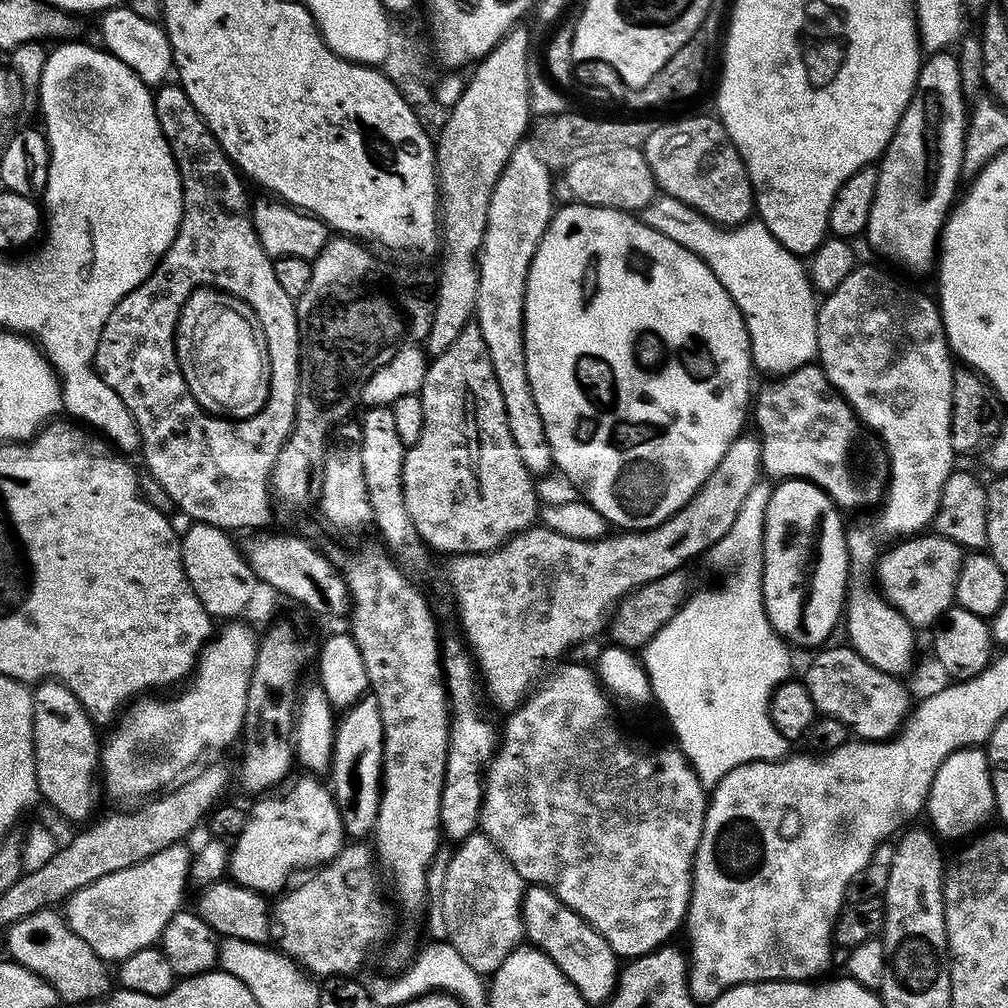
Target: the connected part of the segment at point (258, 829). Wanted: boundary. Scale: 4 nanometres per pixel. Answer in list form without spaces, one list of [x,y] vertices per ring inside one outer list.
[[[300,775],[304,776],[298,777],[296,781],[293,779],[283,789],[285,792],[281,796],[265,795],[263,798],[257,799],[260,801],[253,808],[247,809],[248,821],[242,834],[236,837],[231,845],[228,857],[228,871],[235,883],[261,894],[269,894],[268,892],[280,894],[289,887],[290,881],[288,879],[291,878],[292,872],[300,872],[303,868],[315,870],[320,865],[335,860],[336,856],[343,850],[346,843],[344,819],[340,813],[340,808],[336,805],[336,798],[332,795],[331,787],[325,781],[323,784],[320,781],[323,779],[317,778],[315,775]]]

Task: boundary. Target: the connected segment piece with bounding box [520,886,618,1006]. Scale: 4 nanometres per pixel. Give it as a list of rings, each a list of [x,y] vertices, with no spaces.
[[[529,887],[524,893],[524,905],[520,912],[524,916],[527,943],[531,947],[541,948],[548,955],[550,962],[554,962],[554,966],[558,966],[558,970],[566,974],[566,978],[576,987],[578,994],[582,994],[589,1006],[603,1006],[616,989],[616,951],[548,888]]]

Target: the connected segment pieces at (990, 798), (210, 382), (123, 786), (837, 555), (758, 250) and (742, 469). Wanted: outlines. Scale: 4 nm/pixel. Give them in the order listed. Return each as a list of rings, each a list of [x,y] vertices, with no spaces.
[[[983,747],[961,748],[959,752],[946,757],[932,783],[927,812],[932,819],[931,831],[941,841],[963,841],[989,823],[988,816],[990,820],[994,812],[994,790],[990,782],[988,754]]]
[[[198,288],[184,303],[176,327],[176,357],[190,394],[205,412],[233,420],[245,420],[248,416],[253,416],[268,399],[266,353],[262,340],[253,321],[239,310],[241,311],[235,296],[227,292],[217,292],[215,288]]]
[[[244,622],[225,623],[221,627],[224,629],[221,632],[219,629],[205,644],[190,679],[179,689],[181,692],[177,696],[172,696],[169,700],[159,700],[156,697],[159,695],[148,694],[133,700],[124,709],[111,729],[113,732],[109,734],[108,740],[106,736],[100,749],[99,771],[102,773],[102,788],[107,795],[109,792],[120,800],[127,796],[151,798],[173,787],[189,771],[187,768],[191,764],[201,763],[199,760],[211,748],[224,748],[235,742],[240,728],[245,727],[244,715],[258,647],[258,636],[252,633],[251,626],[240,623]]]
[[[809,480],[779,481],[779,483],[773,487],[772,493],[770,494],[770,502],[766,506],[766,522],[764,523],[764,573],[762,574],[762,594],[764,595],[764,609],[770,618],[770,622],[774,626],[774,630],[778,633],[778,635],[784,637],[785,641],[787,641],[789,645],[795,646],[795,644],[797,644],[797,646],[800,648],[812,648],[811,650],[819,649],[821,646],[827,645],[829,643],[828,635],[830,635],[831,632],[835,630],[836,623],[841,623],[842,613],[846,607],[846,589],[850,584],[850,565],[848,562],[848,537],[846,535],[846,524],[843,524],[843,522],[840,521],[840,516],[842,516],[842,512],[841,509],[837,508],[836,503],[834,503],[828,494],[823,492],[823,490],[821,490],[817,484],[810,482]]]
[[[660,194],[655,200],[648,203],[647,208],[643,209],[642,219],[651,228],[658,230],[658,234],[666,234],[666,238],[674,238],[674,242],[678,242],[678,246],[686,246],[686,250],[698,254],[698,258],[702,258],[702,262],[706,262],[706,266],[710,266],[710,270],[714,270],[718,282],[722,282],[722,286],[726,286],[730,298],[734,298],[744,319],[744,325],[748,331],[748,341],[752,347],[752,363],[757,373],[769,372],[772,375],[769,377],[783,378],[788,373],[801,368],[803,364],[813,363],[817,359],[817,293],[810,287],[808,274],[801,257],[783,248],[778,242],[778,238],[774,238],[774,234],[770,234],[768,227],[759,218],[745,220],[743,224],[735,226],[721,226],[706,219],[698,210],[678,202],[678,198]]]
[[[741,434],[736,437],[736,441],[726,450],[722,462],[714,466],[710,478],[700,489],[689,498],[686,506],[682,506],[672,515],[669,520],[664,520],[656,528],[646,528],[643,532],[633,532],[631,530],[621,531],[620,536],[609,534],[600,540],[579,540],[578,538],[566,538],[566,534],[558,534],[554,530],[543,526],[533,526],[527,528],[525,532],[520,532],[517,536],[511,536],[501,548],[495,548],[493,552],[479,552],[470,556],[453,556],[448,563],[448,580],[452,583],[452,588],[456,591],[456,600],[460,603],[460,624],[464,627],[462,631],[463,639],[466,641],[474,663],[482,677],[483,687],[486,689],[486,696],[493,700],[500,708],[505,708],[505,713],[511,714],[520,707],[528,698],[528,693],[537,687],[538,681],[549,671],[550,666],[563,661],[564,656],[575,644],[580,644],[583,640],[588,640],[591,636],[596,636],[600,631],[605,631],[610,617],[619,606],[621,600],[630,593],[642,587],[646,582],[654,582],[654,578],[662,578],[671,572],[681,571],[685,567],[687,560],[692,560],[695,556],[703,557],[709,548],[713,548],[726,534],[730,534],[730,526],[734,526],[734,518],[738,518],[738,509],[742,507],[743,500],[748,497],[748,493],[761,479],[762,469],[760,467],[760,438],[759,435]]]

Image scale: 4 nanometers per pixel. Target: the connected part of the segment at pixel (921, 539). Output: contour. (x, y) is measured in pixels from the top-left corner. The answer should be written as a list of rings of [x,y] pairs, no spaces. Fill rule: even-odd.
[[[935,534],[909,536],[889,548],[892,549],[885,556],[883,553],[874,565],[880,595],[912,623],[913,629],[931,629],[940,623],[944,611],[956,604],[956,583],[965,553],[950,538]]]

